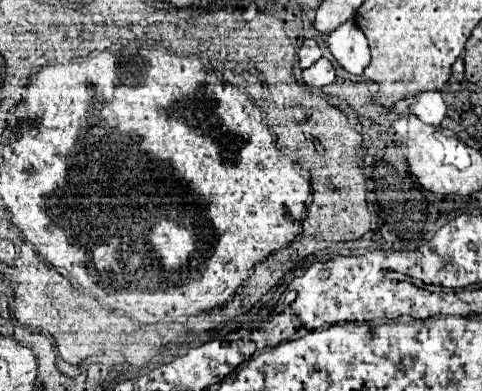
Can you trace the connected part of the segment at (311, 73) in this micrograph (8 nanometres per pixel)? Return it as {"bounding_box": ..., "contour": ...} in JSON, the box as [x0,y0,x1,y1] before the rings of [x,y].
{"bounding_box":[302,57,336,89],"contour":[[[320,57],[312,67],[304,69],[302,77],[304,77],[306,85],[312,85],[312,87],[320,89],[322,85],[328,85],[328,83],[332,83],[336,79],[334,65],[326,57]]]}

